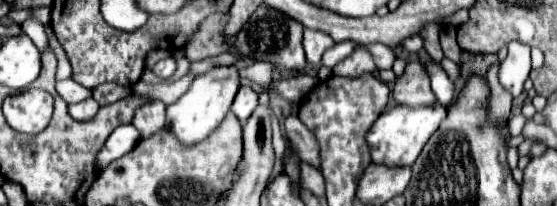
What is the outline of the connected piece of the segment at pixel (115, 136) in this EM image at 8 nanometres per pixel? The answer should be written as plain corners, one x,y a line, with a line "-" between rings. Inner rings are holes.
132,124
128,126
118,126
106,140
106,144
100,148
98,156
96,156
96,164
98,170
104,170
110,162
122,158
124,154
128,154
140,138
136,138
136,128

